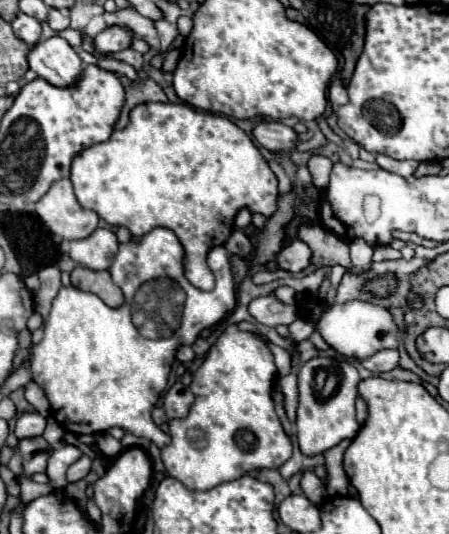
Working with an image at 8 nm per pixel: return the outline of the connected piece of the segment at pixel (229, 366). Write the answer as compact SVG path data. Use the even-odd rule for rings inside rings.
M227 325L225 331L209 347L203 365L193 375L189 389L193 391L195 401L189 409L189 415L169 421L171 443L161 449L161 459L167 473L193 491L207 491L221 483L239 479L253 469L279 469L291 457L291 439L285 435L275 413L271 397L275 375L277 367L269 347L253 333L239 331L237 325Z

